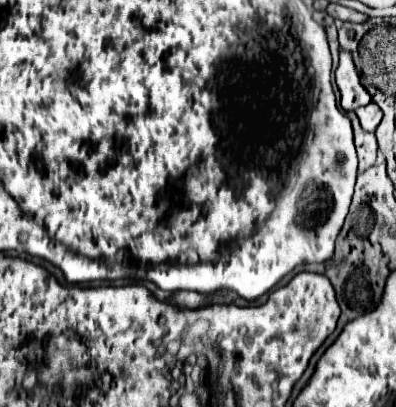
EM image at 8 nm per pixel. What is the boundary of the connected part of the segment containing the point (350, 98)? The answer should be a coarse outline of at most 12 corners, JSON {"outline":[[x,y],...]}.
{"outline":[[340,49],[336,85],[342,107],[358,109],[372,99],[354,67],[352,53]]}

